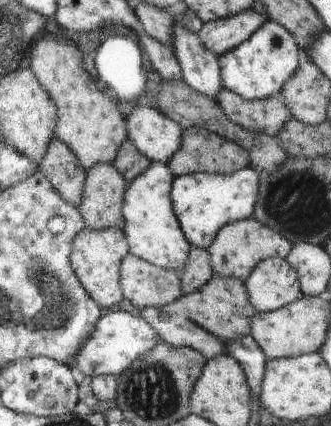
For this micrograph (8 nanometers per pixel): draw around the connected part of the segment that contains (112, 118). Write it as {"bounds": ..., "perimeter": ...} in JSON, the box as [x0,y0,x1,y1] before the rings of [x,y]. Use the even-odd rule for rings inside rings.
{"bounds":[27,34,128,172],"perimeter":[[[47,34],[33,45],[27,64],[57,108],[56,138],[75,154],[86,172],[99,163],[113,164],[119,148],[128,140],[125,118],[113,100],[91,82],[91,76],[81,66],[81,52],[77,46],[45,36]]]}

